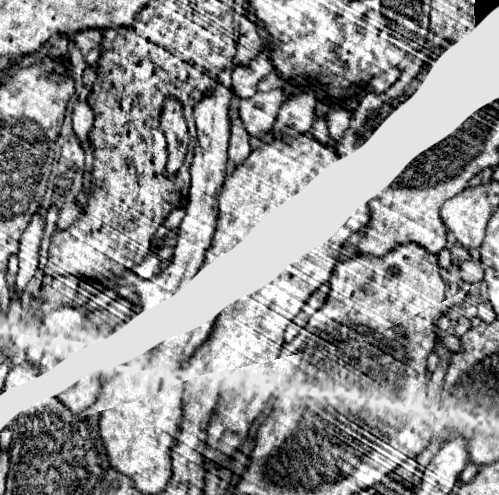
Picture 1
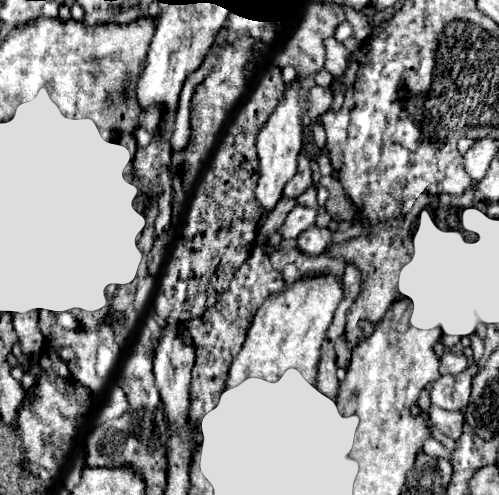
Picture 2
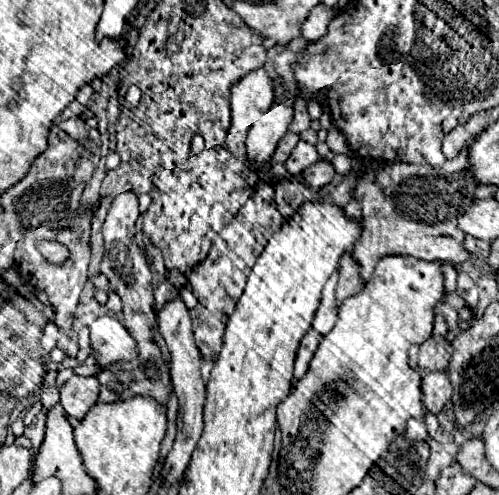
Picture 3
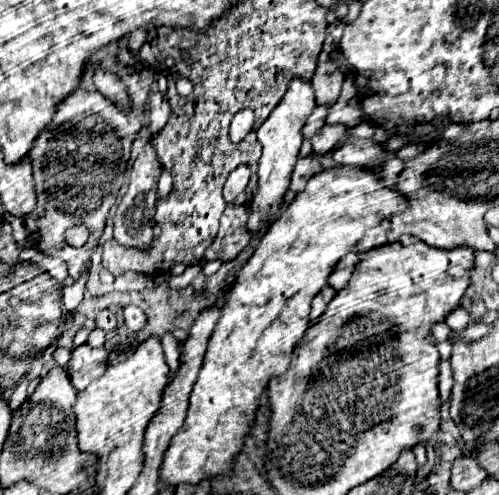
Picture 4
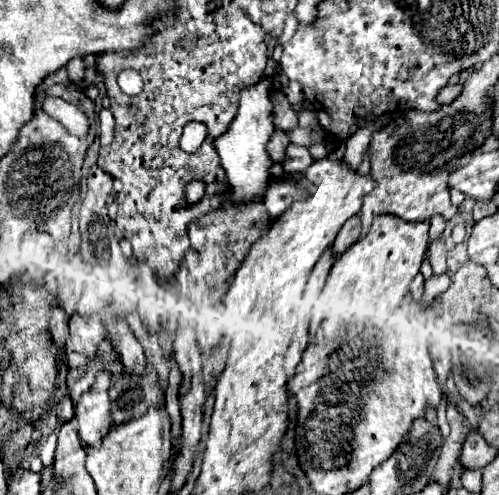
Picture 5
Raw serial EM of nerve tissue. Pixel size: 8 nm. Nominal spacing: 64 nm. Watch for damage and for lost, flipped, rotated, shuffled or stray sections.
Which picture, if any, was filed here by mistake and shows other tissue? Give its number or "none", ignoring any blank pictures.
none

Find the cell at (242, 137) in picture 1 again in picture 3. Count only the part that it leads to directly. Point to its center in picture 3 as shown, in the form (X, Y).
(289, 196)

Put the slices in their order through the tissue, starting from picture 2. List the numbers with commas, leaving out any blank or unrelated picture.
2, 3, 5, 4, 1

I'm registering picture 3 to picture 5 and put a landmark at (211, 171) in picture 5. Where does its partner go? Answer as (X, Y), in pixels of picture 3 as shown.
(234, 171)

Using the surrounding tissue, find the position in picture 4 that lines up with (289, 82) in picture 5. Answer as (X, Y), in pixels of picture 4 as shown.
(345, 66)

